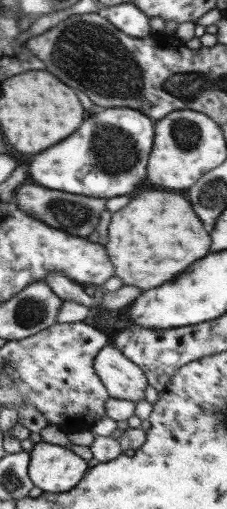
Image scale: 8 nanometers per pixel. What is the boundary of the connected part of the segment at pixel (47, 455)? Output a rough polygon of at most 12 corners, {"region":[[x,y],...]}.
{"region":[[40,441],[27,476],[42,492],[72,489],[87,470],[70,448]]}

